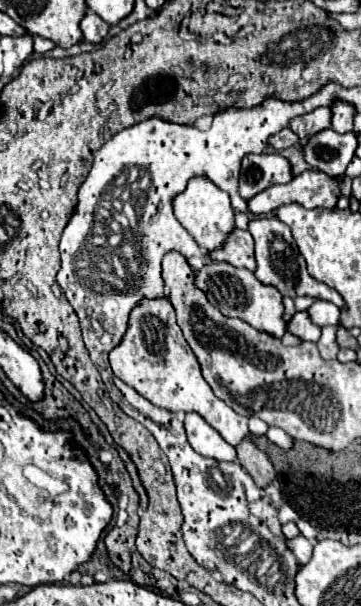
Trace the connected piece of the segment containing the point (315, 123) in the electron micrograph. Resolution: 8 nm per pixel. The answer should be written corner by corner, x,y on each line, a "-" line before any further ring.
322,106
316,108
308,114
302,114
300,118
292,118
292,122
288,124
288,128
298,136
298,138
308,138
324,128
330,128
330,108

